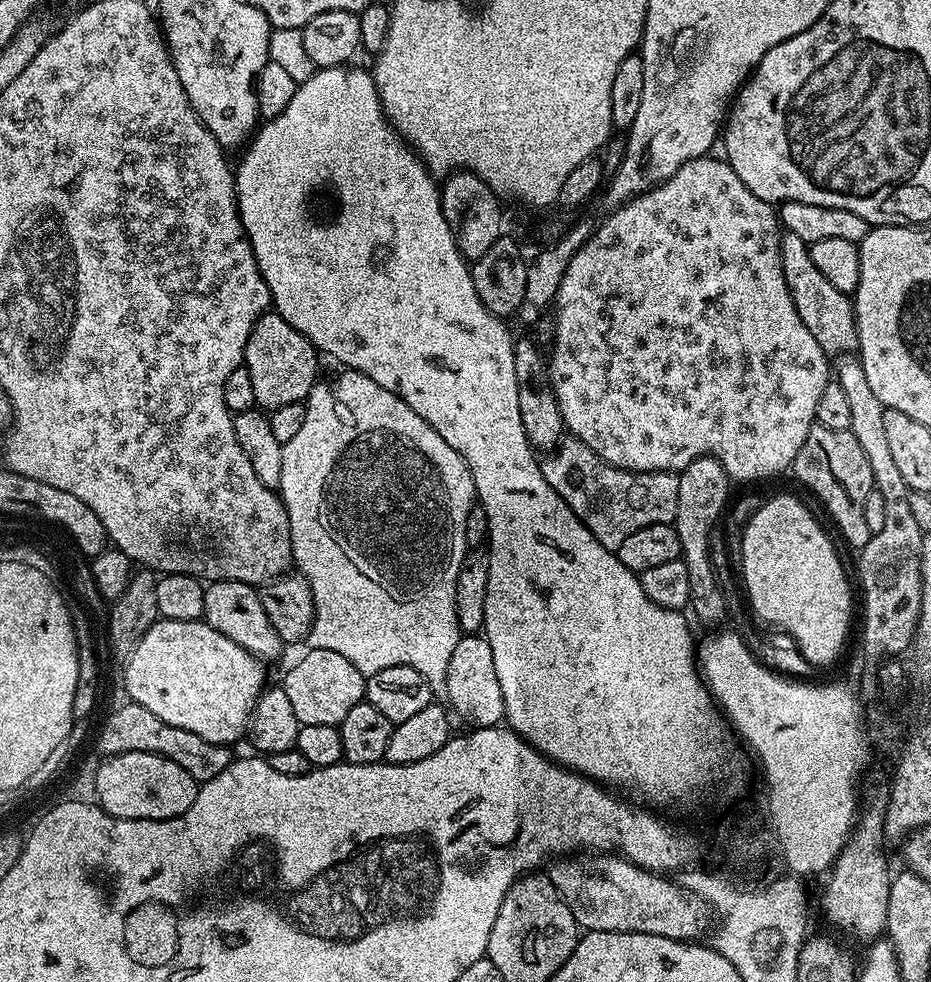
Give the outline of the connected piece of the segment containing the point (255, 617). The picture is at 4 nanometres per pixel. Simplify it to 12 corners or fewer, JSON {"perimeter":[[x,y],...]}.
{"perimeter":[[214,580],[204,620],[261,662],[280,635],[253,585]]}

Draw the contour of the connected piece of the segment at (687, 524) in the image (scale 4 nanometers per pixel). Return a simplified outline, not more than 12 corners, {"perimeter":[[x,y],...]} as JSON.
{"perimeter":[[712,456],[679,473],[674,525],[690,570],[690,608],[724,616],[708,543],[729,507],[730,481]]}

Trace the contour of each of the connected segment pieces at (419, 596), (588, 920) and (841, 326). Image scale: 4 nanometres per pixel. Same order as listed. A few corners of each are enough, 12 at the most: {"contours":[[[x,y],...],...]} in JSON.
{"contours":[[[374,378],[317,383],[278,495],[308,648],[434,694],[476,487]],[[619,854],[556,858],[548,880],[584,932],[695,941],[698,894]],[[780,237],[798,318],[832,358],[857,351],[849,293],[822,278],[802,238]]]}

